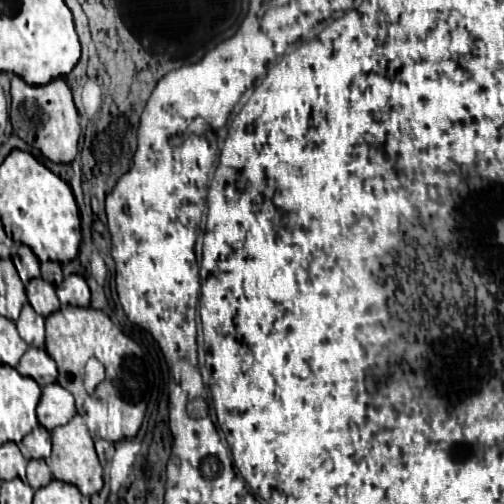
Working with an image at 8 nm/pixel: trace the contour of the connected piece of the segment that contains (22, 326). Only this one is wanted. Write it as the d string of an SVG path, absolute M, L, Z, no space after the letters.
M25 302L21 316L17 320L17 330L21 334L21 338L29 344L29 346L37 346L43 348L45 346L45 328L43 328L43 316L39 316L29 302Z

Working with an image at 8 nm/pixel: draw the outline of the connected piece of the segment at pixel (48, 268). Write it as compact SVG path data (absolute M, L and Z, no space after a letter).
M43 262L40 266L41 276L47 280L47 282L57 282L61 284L63 276L61 276L61 264L59 262Z

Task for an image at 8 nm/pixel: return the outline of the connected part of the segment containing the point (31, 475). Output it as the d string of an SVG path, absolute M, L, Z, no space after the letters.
M29 460L27 480L29 480L33 490L37 490L41 486L47 486L53 480L53 474L51 474L49 466L45 464L45 460Z

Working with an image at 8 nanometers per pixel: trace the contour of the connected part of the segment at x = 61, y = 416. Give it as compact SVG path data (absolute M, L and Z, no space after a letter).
M49 384L43 388L37 406L37 418L49 432L57 426L67 424L75 414L75 400L65 388L61 388L59 384Z

